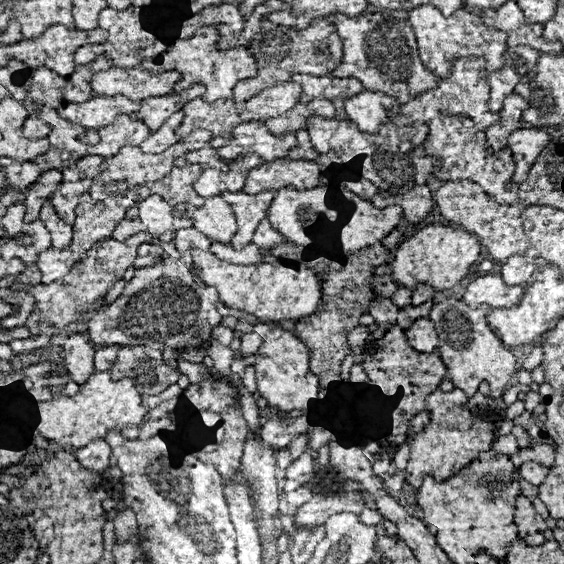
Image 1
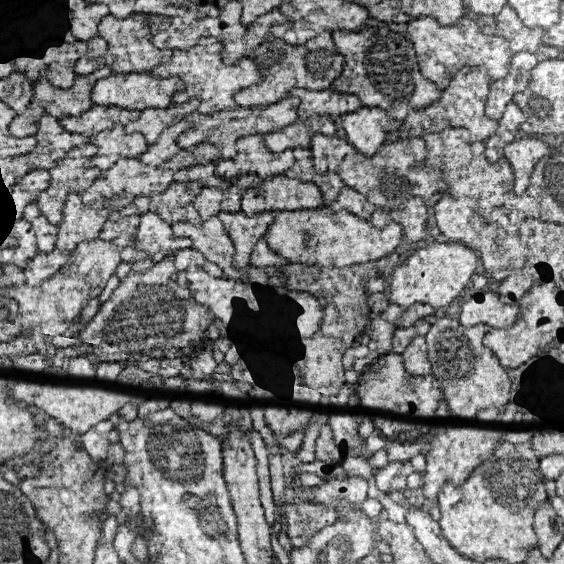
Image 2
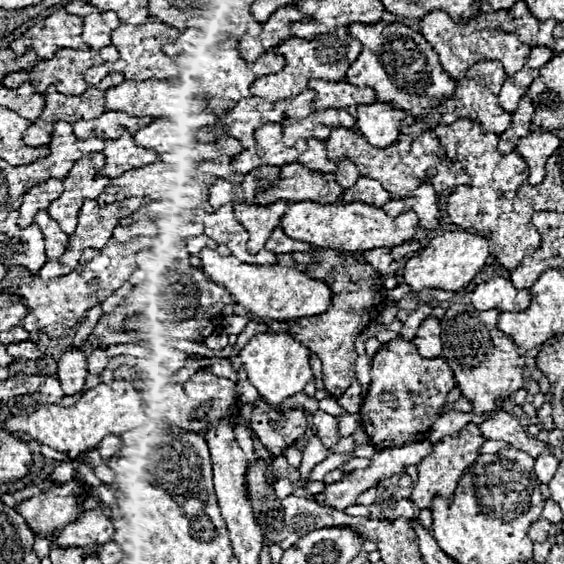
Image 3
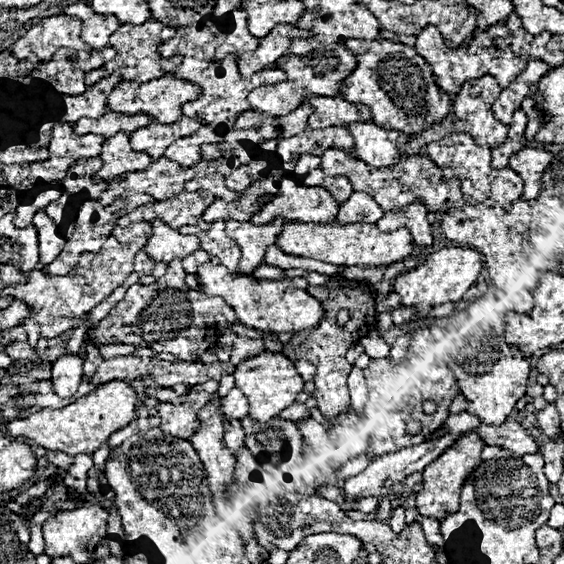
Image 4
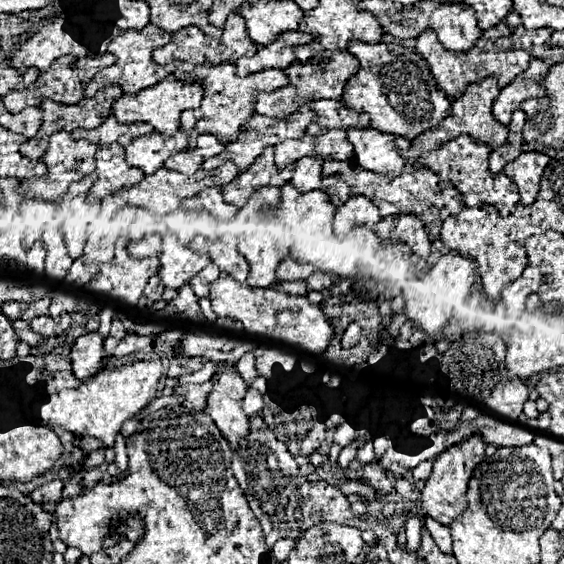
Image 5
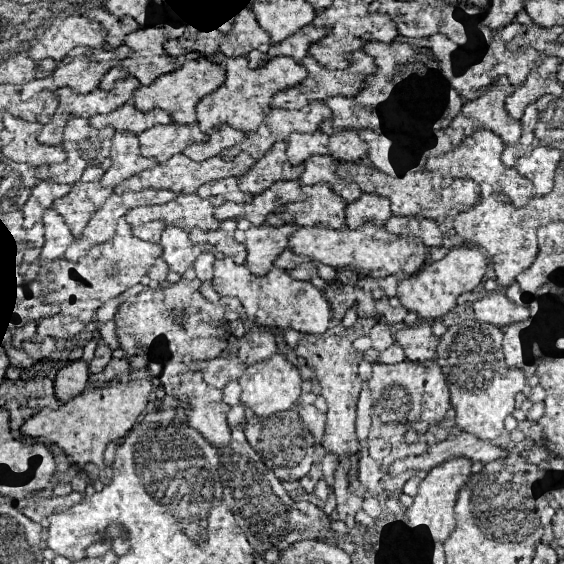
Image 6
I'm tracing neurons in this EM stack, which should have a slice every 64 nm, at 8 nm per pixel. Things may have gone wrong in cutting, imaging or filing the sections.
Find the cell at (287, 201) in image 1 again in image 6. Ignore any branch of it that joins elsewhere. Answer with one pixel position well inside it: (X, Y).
(370, 249)

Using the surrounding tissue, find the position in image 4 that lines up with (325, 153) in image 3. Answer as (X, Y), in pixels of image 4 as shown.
(317, 166)

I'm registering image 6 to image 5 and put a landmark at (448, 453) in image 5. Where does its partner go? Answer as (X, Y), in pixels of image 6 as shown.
(436, 467)

